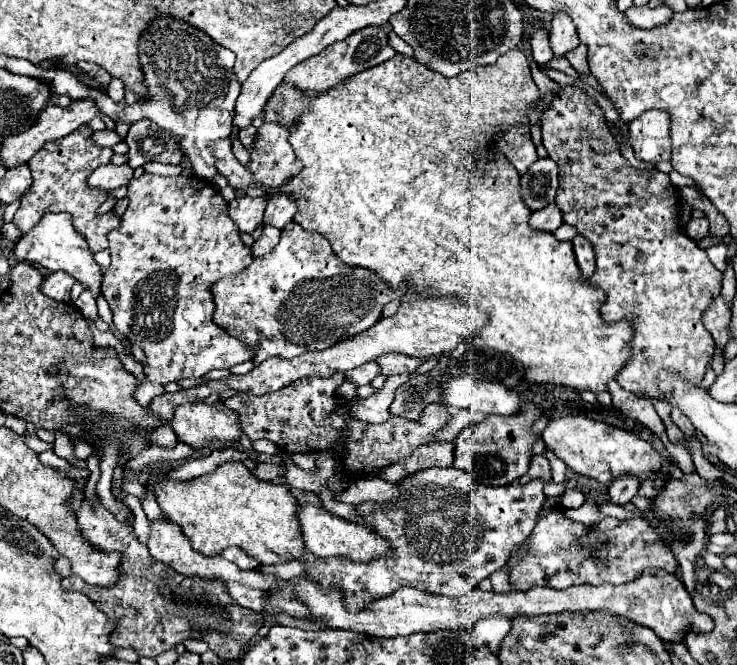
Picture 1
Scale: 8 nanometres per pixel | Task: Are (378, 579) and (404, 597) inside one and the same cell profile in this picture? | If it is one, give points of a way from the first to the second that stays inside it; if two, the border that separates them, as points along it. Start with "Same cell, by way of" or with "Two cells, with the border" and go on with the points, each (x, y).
Two cells, with the border (368, 606), (370, 603), (373, 603), (373, 600), (389, 596), (389, 594), (393, 594), (393, 592), (405, 586), (431, 592)

